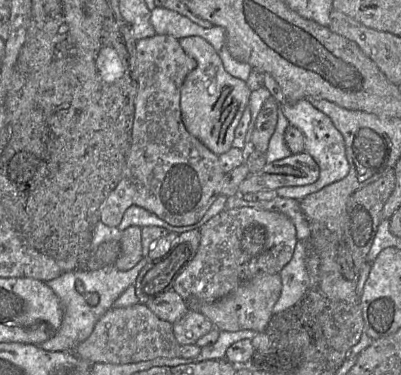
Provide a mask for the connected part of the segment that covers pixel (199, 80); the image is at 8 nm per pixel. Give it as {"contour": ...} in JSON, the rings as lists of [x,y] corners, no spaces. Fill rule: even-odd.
{"contour":[[[188,36],[179,39],[180,45],[187,55],[195,61],[195,67],[188,74],[181,88],[180,108],[182,121],[187,131],[200,140],[216,155],[226,153],[232,148],[235,129],[250,99],[251,90],[246,82],[230,75],[223,66],[221,58],[213,46],[199,36]]]}

